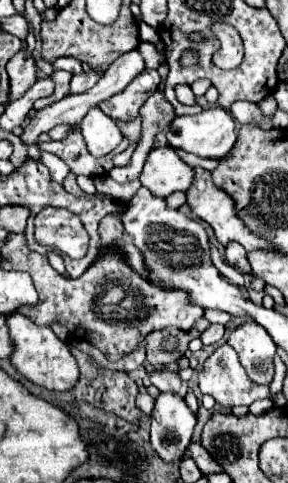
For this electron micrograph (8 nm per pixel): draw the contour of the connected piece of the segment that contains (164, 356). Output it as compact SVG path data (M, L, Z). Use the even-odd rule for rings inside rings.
M200 318L190 332L178 330L178 328L164 328L164 330L156 330L150 332L146 336L146 362L150 362L152 366L168 366L172 362L176 362L178 358L184 356L184 352L188 350L190 340L200 338L200 334L210 326L210 322L206 318Z

